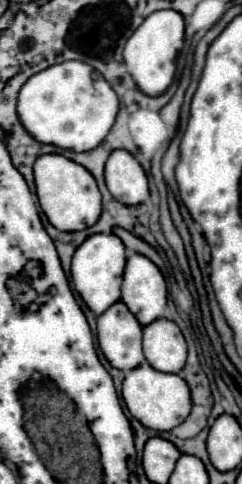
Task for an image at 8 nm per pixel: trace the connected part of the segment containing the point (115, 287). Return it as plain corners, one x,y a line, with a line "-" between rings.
95,233
79,245
73,257
71,265
71,277
75,291
83,297
83,301
89,305
89,309
95,315
101,315
107,311
115,301
121,299
121,279
123,279
123,269
127,261
127,251
123,241
117,235
105,235
105,233

